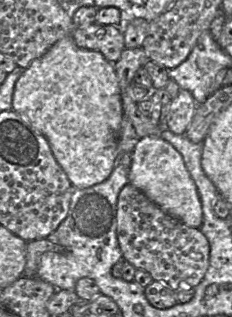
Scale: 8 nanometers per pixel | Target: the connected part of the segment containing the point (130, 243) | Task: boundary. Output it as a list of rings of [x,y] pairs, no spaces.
[[[131,184],[119,193],[116,221],[122,257],[136,269],[148,272],[154,281],[176,292],[195,288],[201,282],[209,267],[210,247],[200,229],[188,227],[167,214]]]

